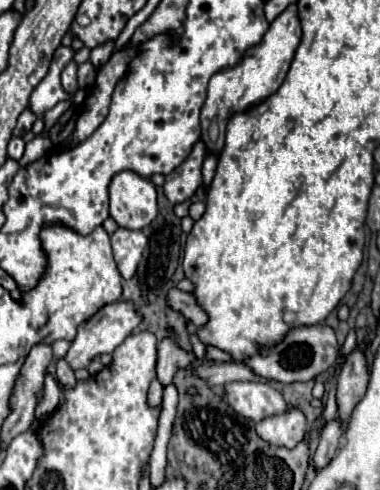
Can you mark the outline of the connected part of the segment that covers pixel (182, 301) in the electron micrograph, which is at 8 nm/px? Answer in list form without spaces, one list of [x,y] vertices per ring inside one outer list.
[[[171,288],[167,292],[167,306],[181,312],[195,326],[203,326],[207,322],[207,314],[203,314],[203,310],[199,310],[195,298],[189,292],[181,292],[179,288]]]

